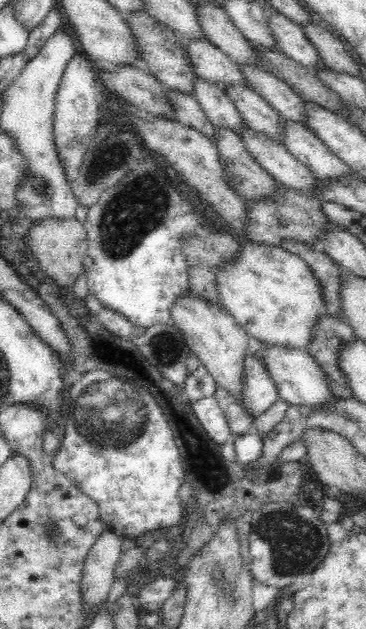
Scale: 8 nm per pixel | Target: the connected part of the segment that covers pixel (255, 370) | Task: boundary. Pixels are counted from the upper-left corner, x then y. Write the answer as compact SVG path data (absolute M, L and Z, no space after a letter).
M256 353L246 354L244 365L242 404L258 416L279 400L278 388L265 363Z

